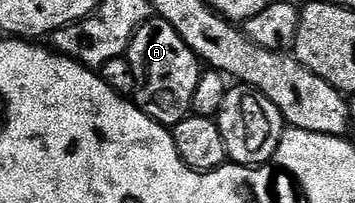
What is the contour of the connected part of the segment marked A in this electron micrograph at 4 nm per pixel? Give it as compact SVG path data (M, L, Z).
M153 16L134 35L126 58L133 69L136 84L134 100L144 114L162 126L174 127L192 113L192 100L194 90L198 88L202 62L194 50L186 47L182 35L178 35L170 23Z

